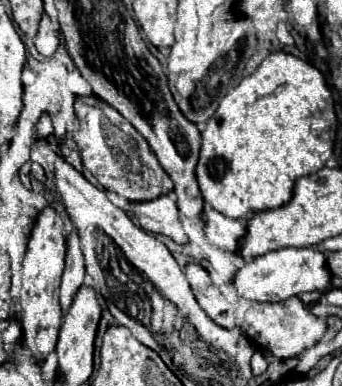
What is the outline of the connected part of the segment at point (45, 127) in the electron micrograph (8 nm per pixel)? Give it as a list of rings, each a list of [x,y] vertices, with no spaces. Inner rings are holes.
[[[42,115],[42,117],[40,117],[40,121],[38,121],[38,125],[36,125],[36,131],[38,131],[38,139],[40,139],[40,143],[44,143],[46,135],[52,133],[52,121],[50,121],[48,115]]]

